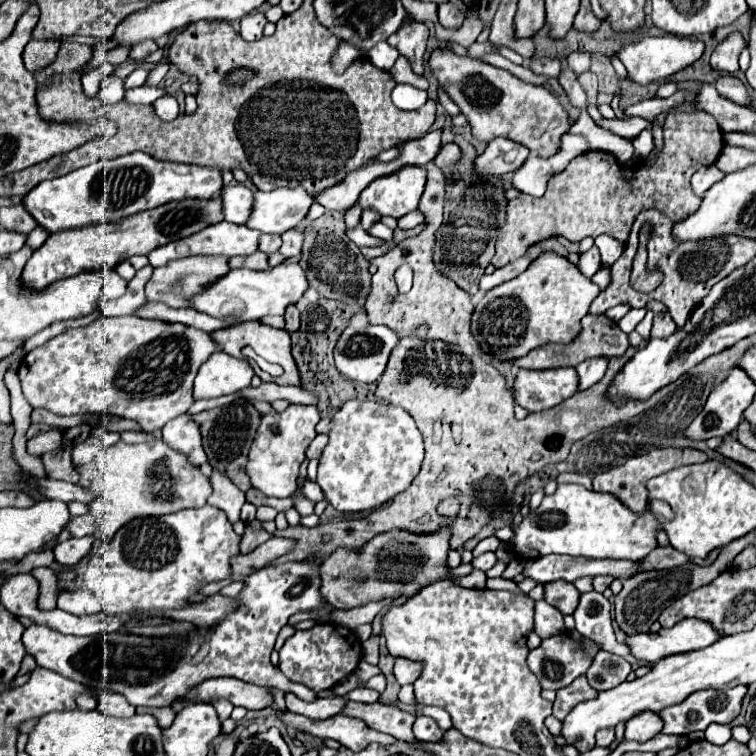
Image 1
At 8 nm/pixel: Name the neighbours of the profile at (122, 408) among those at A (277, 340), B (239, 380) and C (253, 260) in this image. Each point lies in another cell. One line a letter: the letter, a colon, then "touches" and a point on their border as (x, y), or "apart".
A: touches (214, 342)
B: touches (197, 373)
C: apart

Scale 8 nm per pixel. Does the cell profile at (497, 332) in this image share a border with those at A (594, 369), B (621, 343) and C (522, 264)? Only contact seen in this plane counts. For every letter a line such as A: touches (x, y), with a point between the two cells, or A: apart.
A: apart
B: touches (555, 343)
C: touches (508, 280)

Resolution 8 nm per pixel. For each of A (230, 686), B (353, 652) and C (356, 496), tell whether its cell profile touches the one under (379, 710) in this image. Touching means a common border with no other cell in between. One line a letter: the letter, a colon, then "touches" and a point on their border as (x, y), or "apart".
A: apart
B: apart
C: apart

